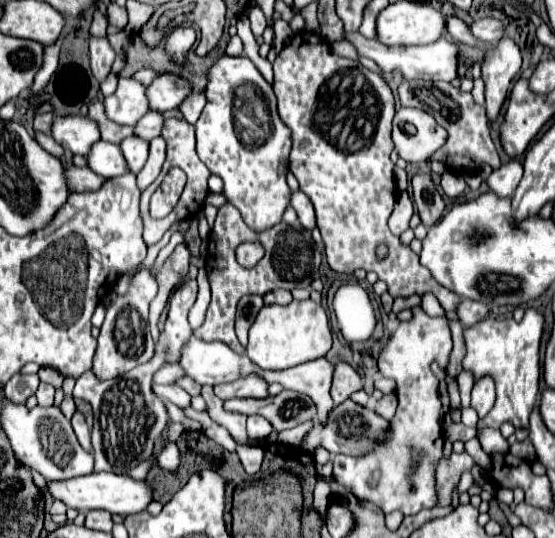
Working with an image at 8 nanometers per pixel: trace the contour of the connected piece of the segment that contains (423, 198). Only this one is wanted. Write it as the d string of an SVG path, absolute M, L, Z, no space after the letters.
M416 174L412 178L412 188L414 188L414 202L422 218L422 224L426 228L434 226L442 218L442 212L446 208L440 192L436 190L428 174Z

